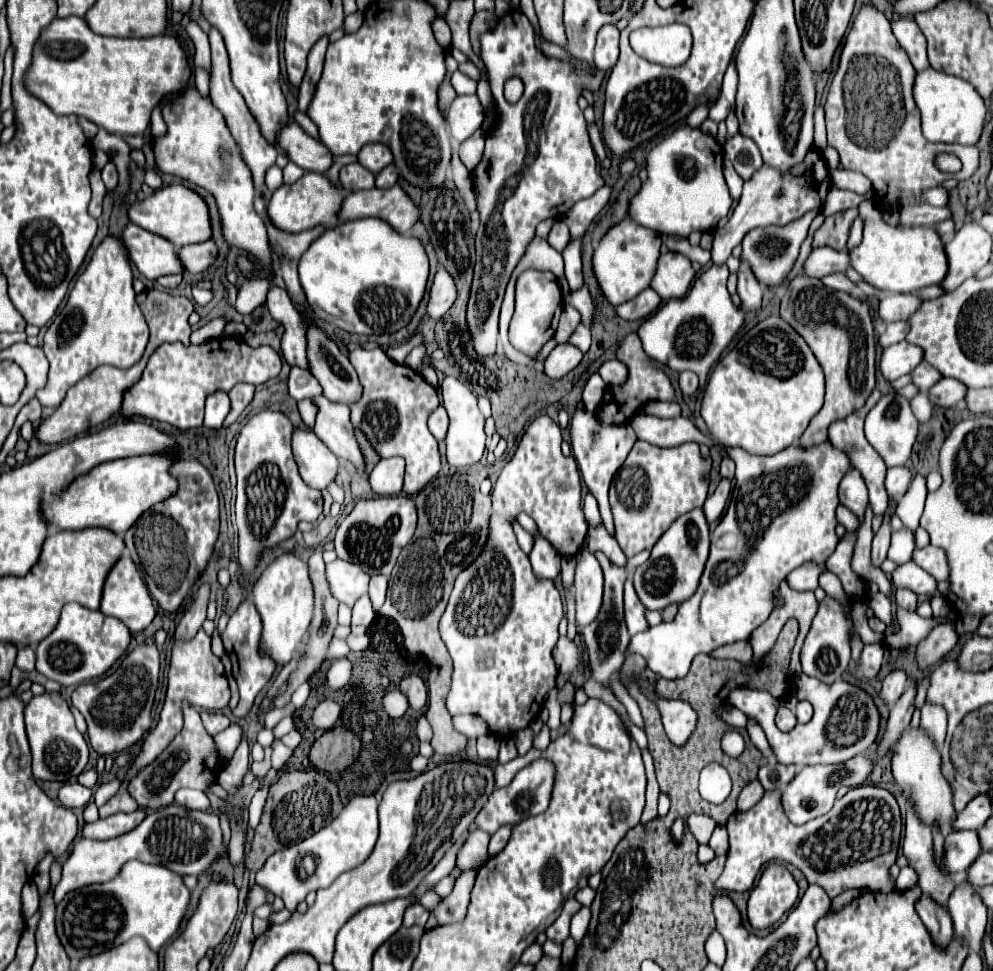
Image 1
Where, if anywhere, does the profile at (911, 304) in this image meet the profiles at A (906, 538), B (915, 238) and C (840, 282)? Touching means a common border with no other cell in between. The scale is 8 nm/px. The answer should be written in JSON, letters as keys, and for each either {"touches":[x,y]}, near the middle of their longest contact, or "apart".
{"A":"apart","B":{"touches":[903,292]},"C":"apart"}

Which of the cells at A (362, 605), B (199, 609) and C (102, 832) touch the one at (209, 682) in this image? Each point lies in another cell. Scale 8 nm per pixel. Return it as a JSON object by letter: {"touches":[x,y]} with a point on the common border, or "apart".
{"A":"apart","B":{"touches":[189,640]},"C":{"touches":[119,812]}}

